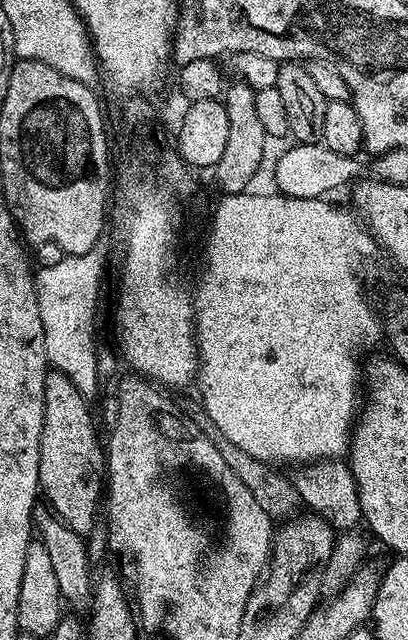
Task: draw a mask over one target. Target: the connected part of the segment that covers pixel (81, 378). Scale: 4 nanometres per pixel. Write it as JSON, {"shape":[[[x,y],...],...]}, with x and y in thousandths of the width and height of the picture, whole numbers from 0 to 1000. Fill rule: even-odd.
{"shape":[[[252,367],[230,380],[225,391],[201,400],[159,398],[137,414],[96,419],[86,428],[86,450],[93,459],[93,484],[110,517],[110,550],[118,567],[142,581],[162,586],[203,619],[228,622],[248,598],[235,572],[233,494],[252,425],[267,400],[267,369]]]}

